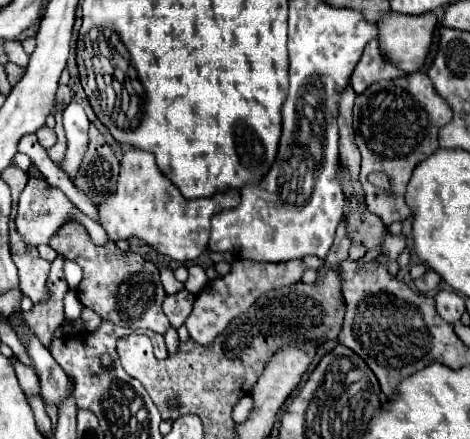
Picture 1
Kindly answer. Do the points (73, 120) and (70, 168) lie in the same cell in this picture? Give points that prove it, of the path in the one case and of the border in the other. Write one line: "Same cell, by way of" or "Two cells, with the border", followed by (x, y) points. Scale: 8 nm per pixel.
Same cell, by way of (70, 128)

